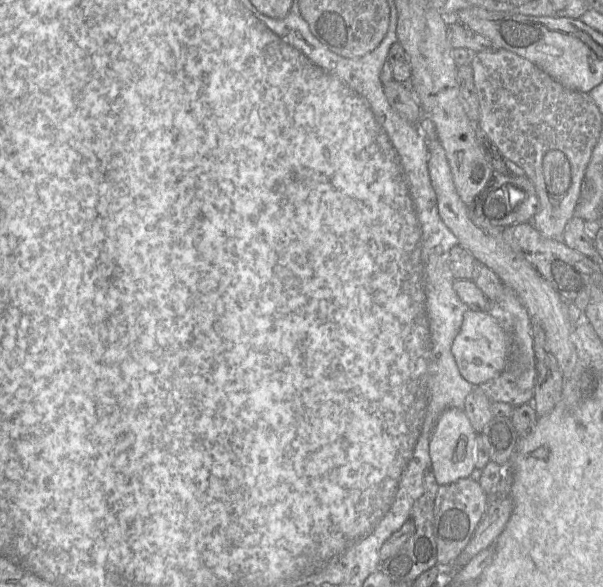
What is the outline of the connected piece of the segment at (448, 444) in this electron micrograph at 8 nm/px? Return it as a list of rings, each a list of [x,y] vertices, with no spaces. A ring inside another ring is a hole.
[[[448,408],[439,416],[430,439],[429,453],[432,471],[440,486],[468,478],[476,469],[476,445],[478,433],[472,427],[464,410]]]

